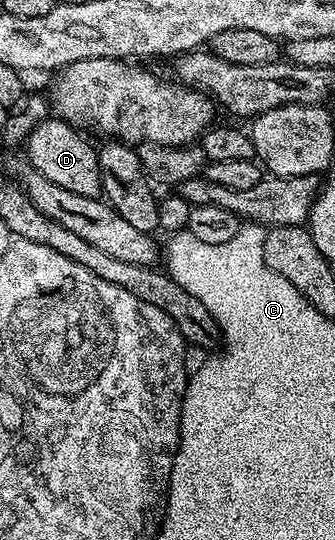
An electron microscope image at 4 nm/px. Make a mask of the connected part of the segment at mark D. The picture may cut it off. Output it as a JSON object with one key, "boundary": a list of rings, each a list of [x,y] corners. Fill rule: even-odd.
{"boundary":[[[49,118],[41,122],[30,134],[26,145],[27,163],[38,170],[50,182],[63,186],[66,190],[74,190],[74,194],[99,197],[100,192],[100,158],[95,147],[91,148],[83,140],[81,133],[71,124],[59,118]]]}

